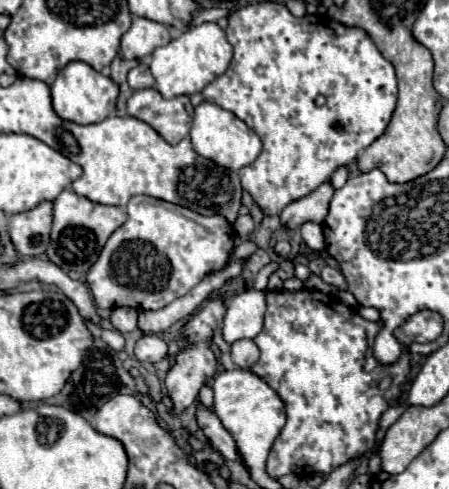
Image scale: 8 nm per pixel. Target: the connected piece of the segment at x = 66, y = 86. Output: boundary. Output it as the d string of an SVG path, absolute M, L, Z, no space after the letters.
M72 61L58 73L56 81L50 85L50 95L52 95L52 107L58 117L80 125L90 125L114 115L118 85L110 77L94 71L88 63Z

